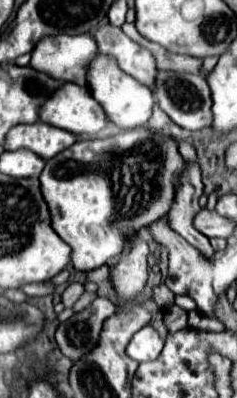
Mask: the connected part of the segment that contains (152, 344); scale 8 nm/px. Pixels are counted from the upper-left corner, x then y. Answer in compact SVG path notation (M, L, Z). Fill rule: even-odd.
M144 326L132 336L126 354L136 362L150 362L158 358L162 348L164 348L164 340L160 340L158 332L152 326Z

